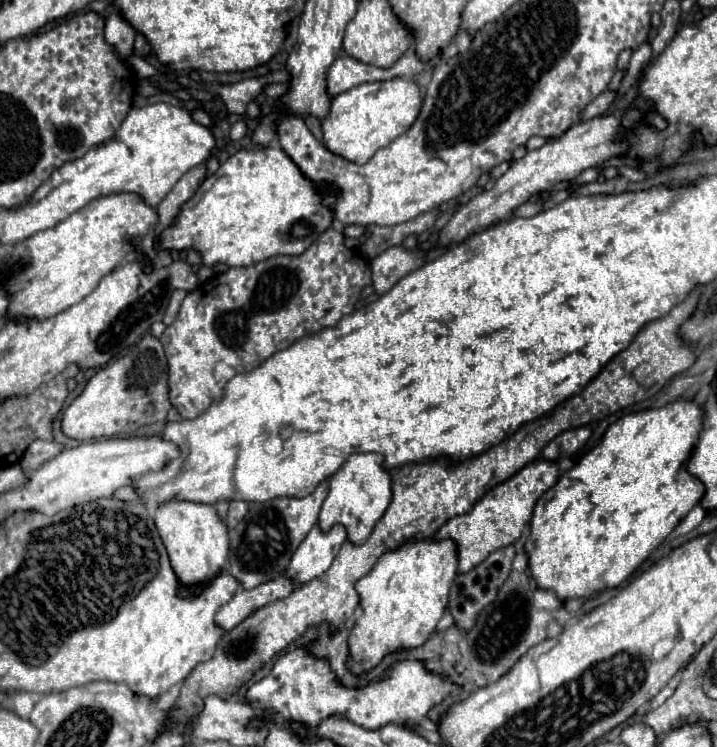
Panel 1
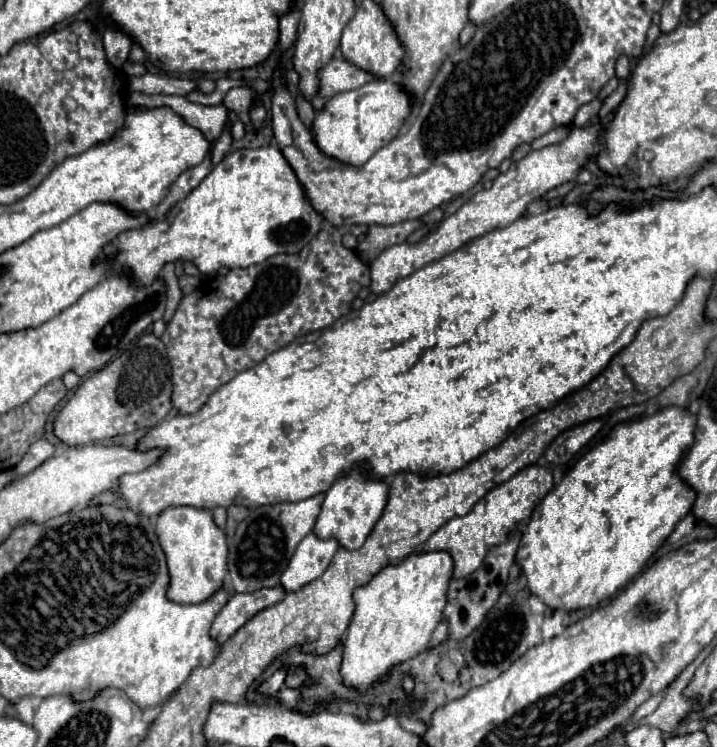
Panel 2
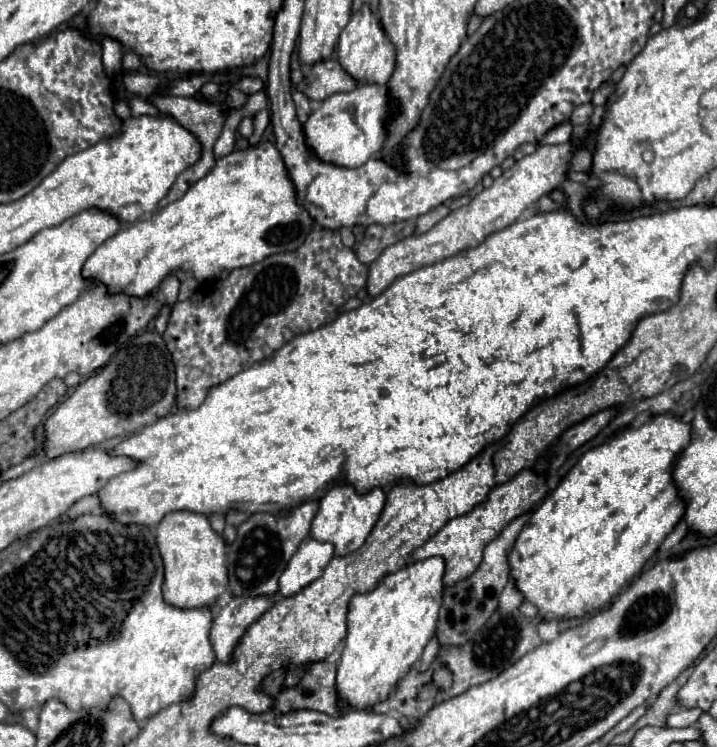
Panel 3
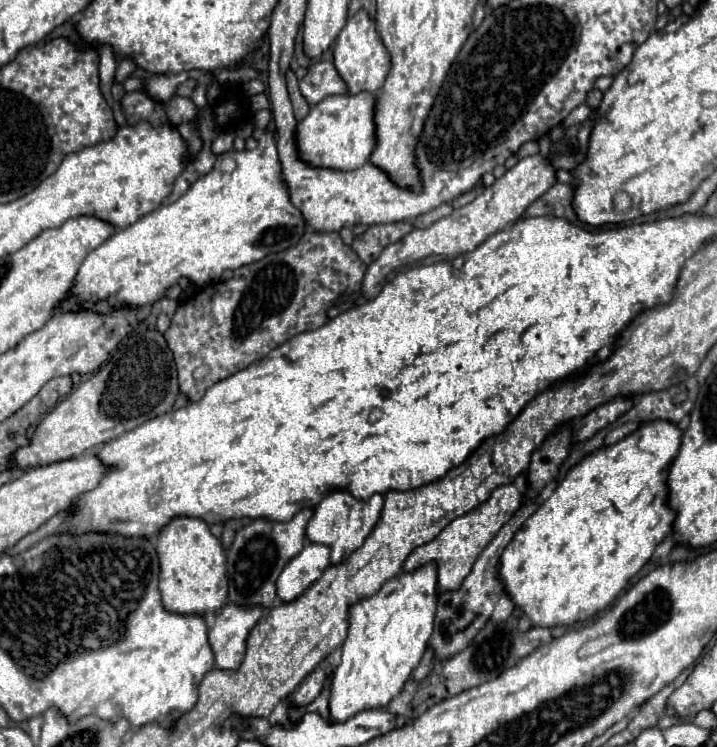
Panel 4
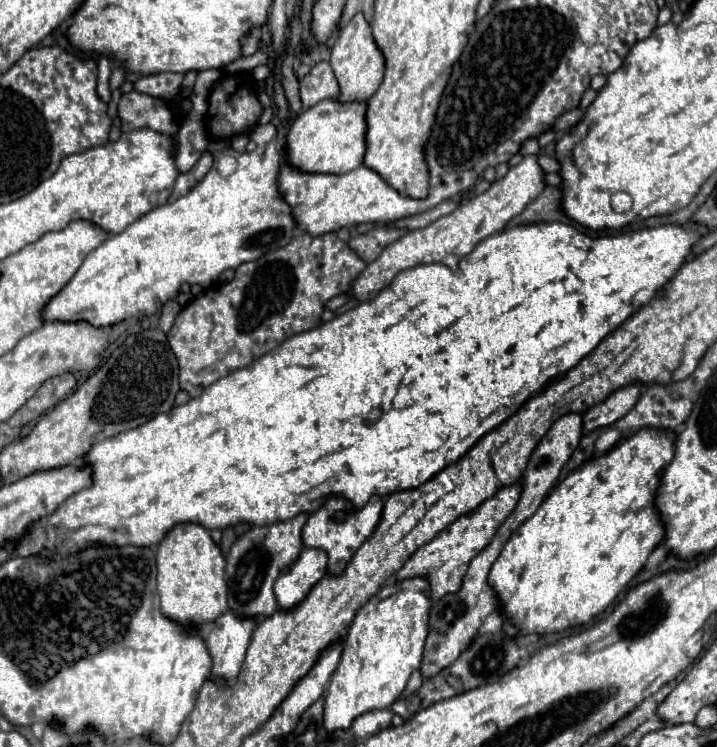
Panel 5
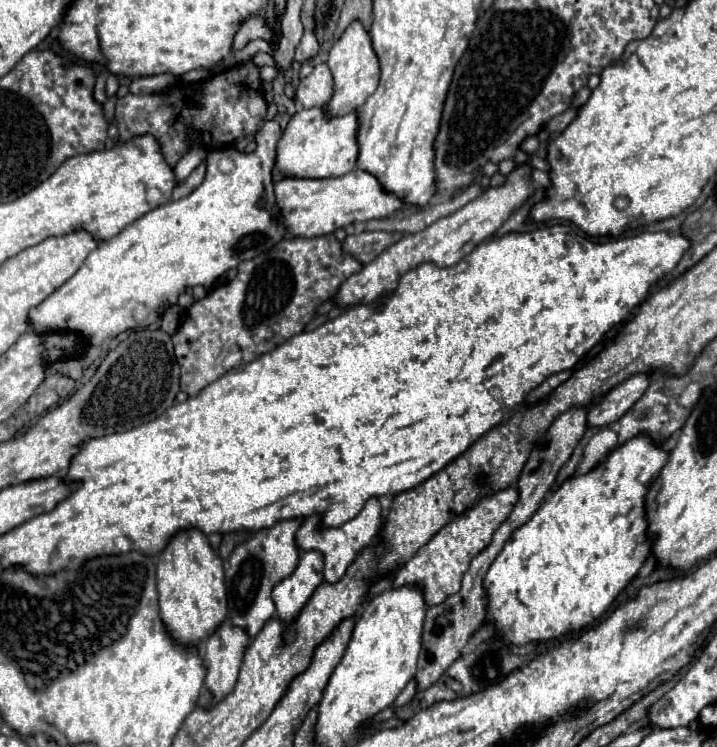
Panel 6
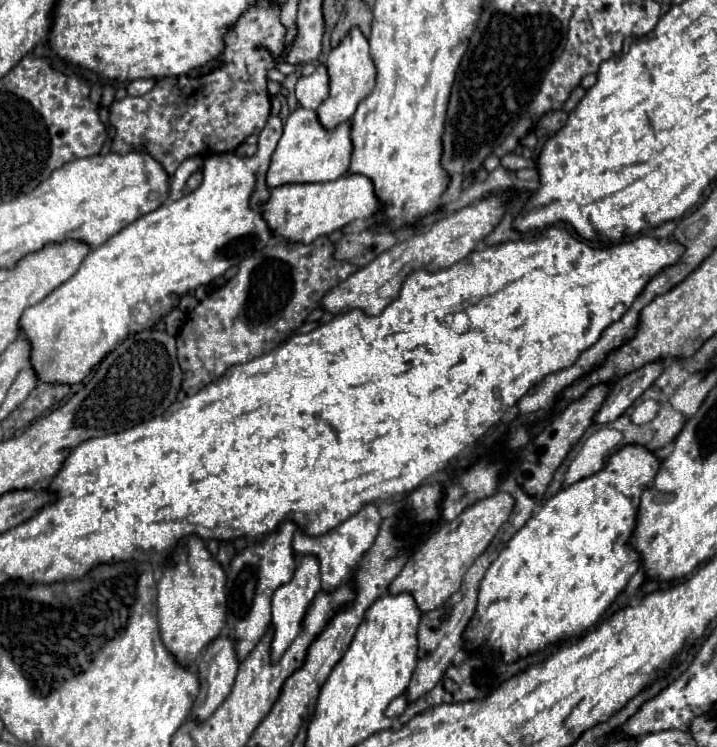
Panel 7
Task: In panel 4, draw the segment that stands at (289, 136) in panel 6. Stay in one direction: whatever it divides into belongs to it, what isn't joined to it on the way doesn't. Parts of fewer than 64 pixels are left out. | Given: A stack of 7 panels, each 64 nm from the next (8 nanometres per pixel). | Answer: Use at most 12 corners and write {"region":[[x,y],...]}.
{"region":[[340,94],[298,122],[300,158],[356,170],[376,148],[376,94]]}

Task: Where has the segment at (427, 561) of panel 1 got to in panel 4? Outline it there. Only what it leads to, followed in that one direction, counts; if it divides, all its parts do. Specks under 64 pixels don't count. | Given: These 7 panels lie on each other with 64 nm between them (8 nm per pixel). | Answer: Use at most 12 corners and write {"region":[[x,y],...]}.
{"region":[[438,566],[350,606],[330,718],[382,708],[432,636]]}

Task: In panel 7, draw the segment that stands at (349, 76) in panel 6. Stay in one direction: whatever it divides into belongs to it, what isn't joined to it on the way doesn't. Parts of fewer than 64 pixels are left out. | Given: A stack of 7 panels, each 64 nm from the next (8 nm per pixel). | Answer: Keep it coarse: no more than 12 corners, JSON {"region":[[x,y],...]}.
{"region":[[360,28],[330,52],[330,96],[316,112],[324,128],[350,120],[376,86]]}

